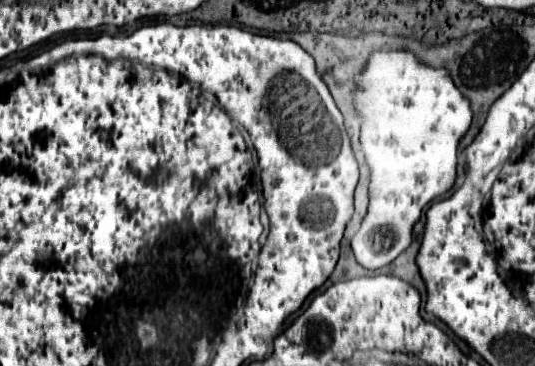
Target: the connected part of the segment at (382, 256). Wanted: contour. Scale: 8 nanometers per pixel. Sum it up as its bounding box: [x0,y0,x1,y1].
[351,51,471,271]

